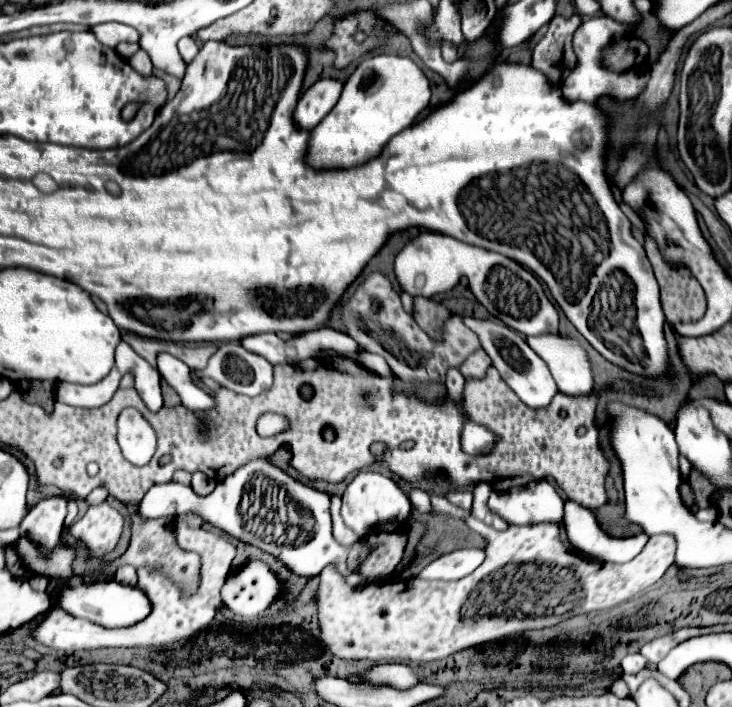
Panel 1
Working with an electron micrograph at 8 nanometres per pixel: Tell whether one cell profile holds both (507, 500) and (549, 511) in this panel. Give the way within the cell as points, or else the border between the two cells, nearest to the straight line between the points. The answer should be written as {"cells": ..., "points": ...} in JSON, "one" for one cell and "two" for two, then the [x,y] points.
{"cells":"one","points":[[545,507]]}

